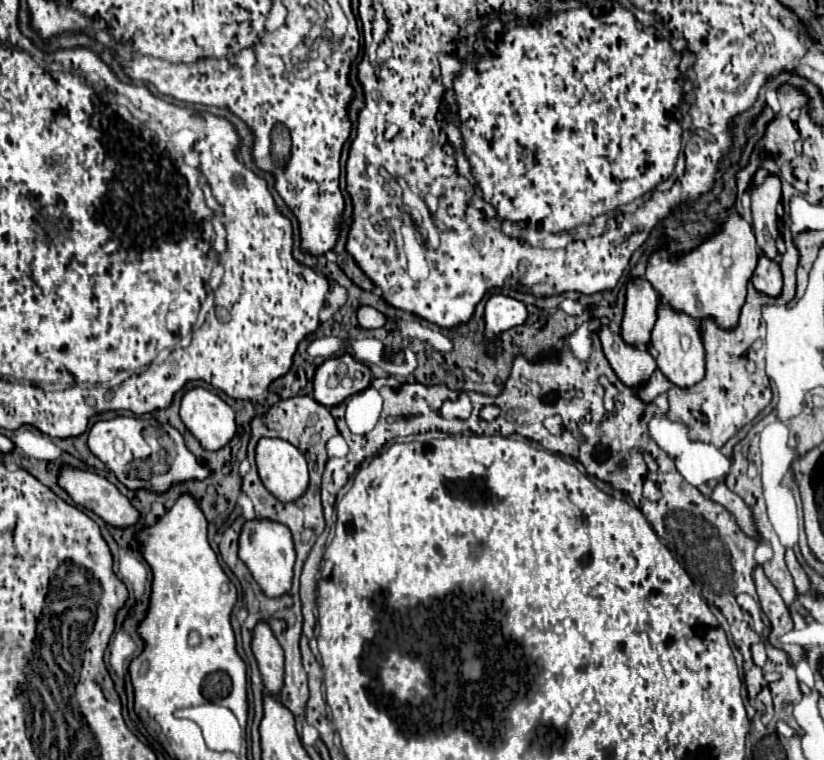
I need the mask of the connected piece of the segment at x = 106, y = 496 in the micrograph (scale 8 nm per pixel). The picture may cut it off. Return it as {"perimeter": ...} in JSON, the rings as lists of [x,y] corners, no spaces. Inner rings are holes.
{"perimeter":[[[64,466],[58,482],[76,504],[92,510],[116,528],[130,528],[140,522],[140,512],[130,504],[130,500],[122,496],[112,482],[98,474]]]}

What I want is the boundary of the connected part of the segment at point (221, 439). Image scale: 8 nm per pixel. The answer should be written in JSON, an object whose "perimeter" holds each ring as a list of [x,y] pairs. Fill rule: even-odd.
{"perimeter":[[[192,388],[180,406],[182,422],[204,450],[220,450],[236,436],[232,408],[214,392]]]}

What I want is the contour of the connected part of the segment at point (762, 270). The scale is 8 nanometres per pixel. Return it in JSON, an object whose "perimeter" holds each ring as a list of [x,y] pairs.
{"perimeter":[[[760,254],[758,260],[758,268],[754,272],[754,280],[752,280],[754,288],[770,298],[778,298],[782,294],[782,272],[780,272],[780,264],[774,264],[774,260],[766,260],[766,256]]]}

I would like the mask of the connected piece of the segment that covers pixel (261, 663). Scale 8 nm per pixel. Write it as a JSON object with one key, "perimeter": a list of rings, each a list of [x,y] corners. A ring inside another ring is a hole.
{"perimeter":[[[260,622],[256,626],[252,650],[256,656],[258,668],[262,672],[264,690],[270,696],[278,698],[284,686],[284,652],[266,622]]]}

